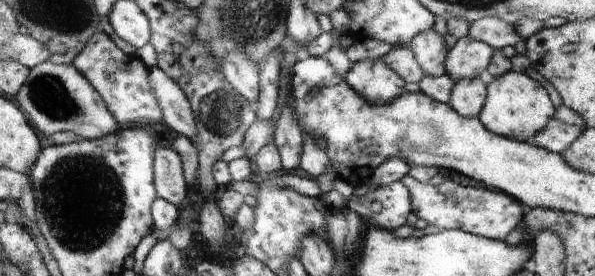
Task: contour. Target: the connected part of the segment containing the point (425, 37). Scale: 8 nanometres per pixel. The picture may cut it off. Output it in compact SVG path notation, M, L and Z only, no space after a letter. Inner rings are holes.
M442 25L433 26L419 33L409 45L409 49L412 49L412 53L418 61L418 65L422 67L424 76L445 74L444 59L446 59L448 49L446 49L442 34Z

